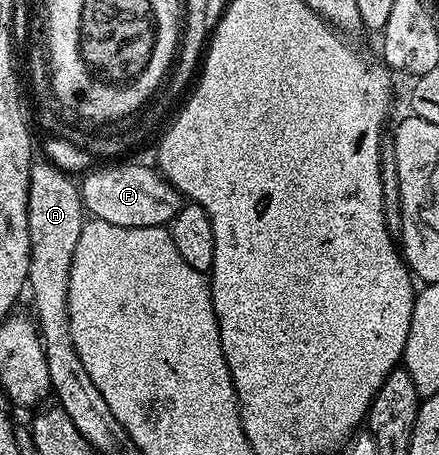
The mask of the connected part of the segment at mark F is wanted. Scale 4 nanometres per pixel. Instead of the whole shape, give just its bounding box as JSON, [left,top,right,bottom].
[79,163,182,227]

